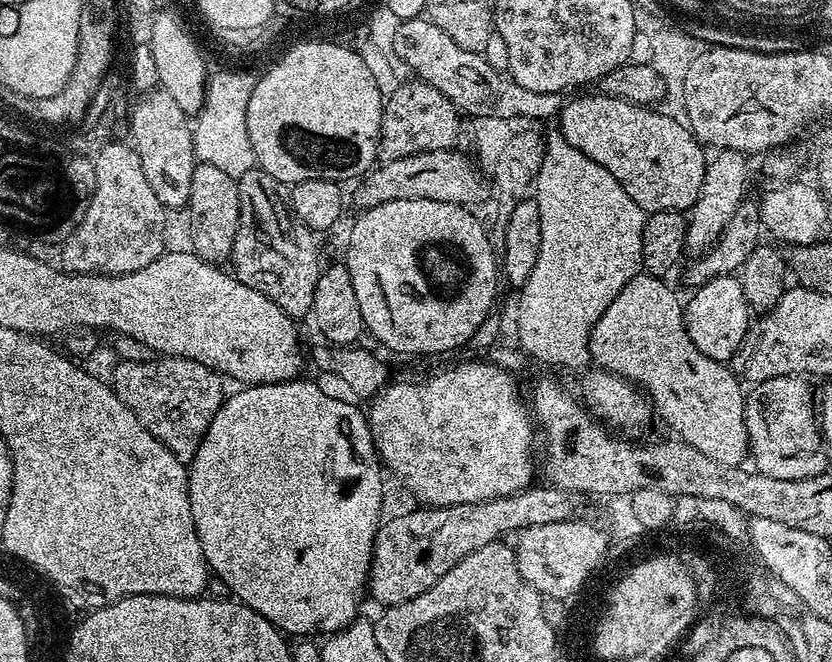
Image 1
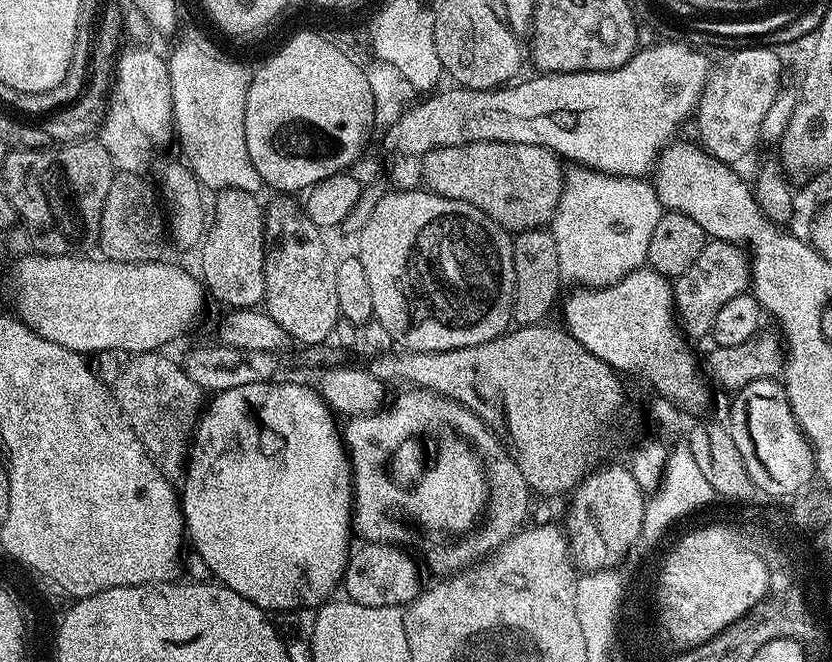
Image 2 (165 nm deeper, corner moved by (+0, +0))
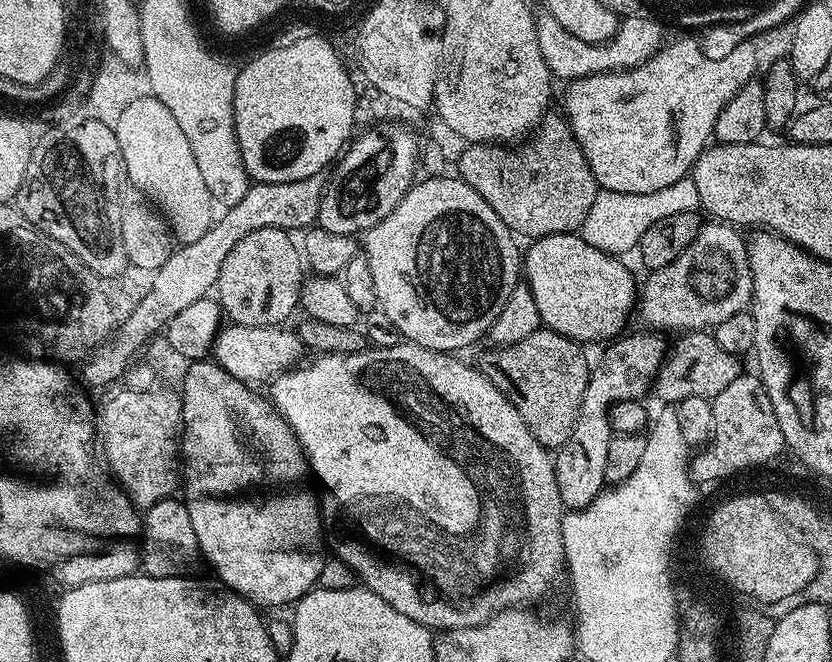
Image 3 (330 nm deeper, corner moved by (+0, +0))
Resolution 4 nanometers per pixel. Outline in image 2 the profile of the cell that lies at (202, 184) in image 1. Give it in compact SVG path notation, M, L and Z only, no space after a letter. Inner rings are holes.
M220 190L216 196L216 217L211 217L206 235L199 249L202 284L216 300L221 300L229 309L255 309L263 305L264 291L268 288L266 275L266 241L264 239L265 209L260 208L257 197L246 190Z

